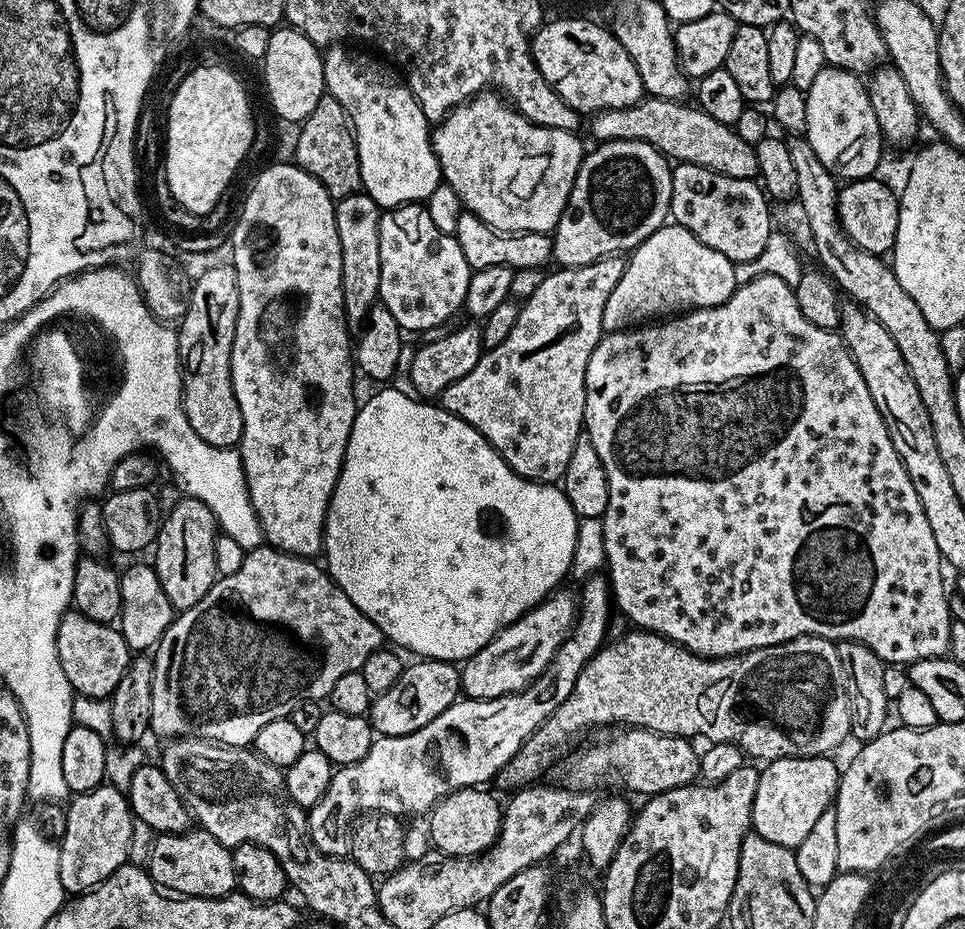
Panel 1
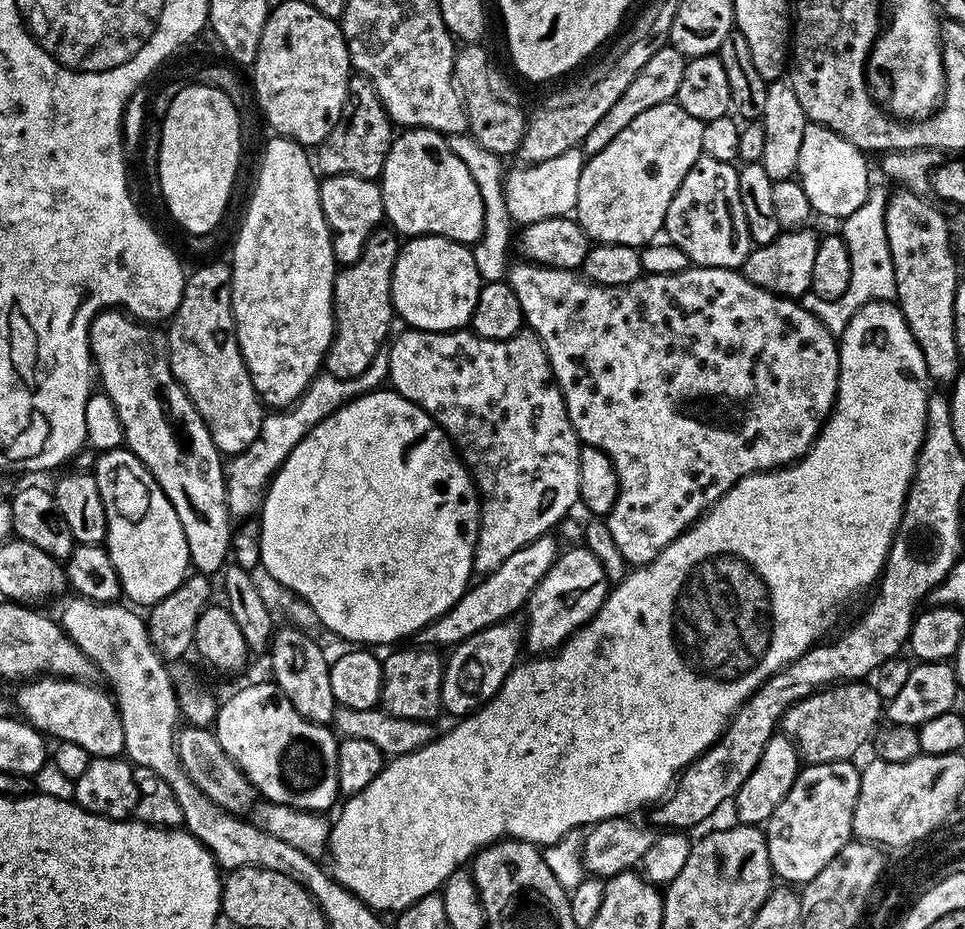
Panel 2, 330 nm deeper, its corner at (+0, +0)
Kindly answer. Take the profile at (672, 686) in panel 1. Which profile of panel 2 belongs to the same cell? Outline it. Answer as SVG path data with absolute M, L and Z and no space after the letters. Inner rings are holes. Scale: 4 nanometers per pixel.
M841 682L821 688L797 704L790 705L784 711L782 732L796 743L801 761L808 764L833 764L839 760L852 760L855 752L867 740L869 743L881 720L882 701L871 683Z

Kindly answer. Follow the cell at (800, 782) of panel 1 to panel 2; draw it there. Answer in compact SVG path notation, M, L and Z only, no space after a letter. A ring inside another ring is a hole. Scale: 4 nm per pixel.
M839 760L833 764L808 764L801 767L794 786L790 786L790 794L778 802L778 810L774 810L766 825L766 835L772 870L779 879L780 876L784 879L781 881L792 886L808 884L814 874L818 874L818 870L822 870L822 866L826 866L826 862L830 862L830 858L834 858L834 854L838 854L838 850L842 850L842 846L853 839L852 819L854 806L858 802L861 773L861 769L854 765L852 760Z

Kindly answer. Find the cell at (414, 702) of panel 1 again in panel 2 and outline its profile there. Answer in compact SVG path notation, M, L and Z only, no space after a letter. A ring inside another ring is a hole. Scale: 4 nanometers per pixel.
M519 619L503 620L501 624L490 626L461 644L451 649L444 665L444 681L442 682L443 711L449 712L452 718L463 718L477 712L483 704L488 704L494 694L506 682L521 659L524 642L524 626Z

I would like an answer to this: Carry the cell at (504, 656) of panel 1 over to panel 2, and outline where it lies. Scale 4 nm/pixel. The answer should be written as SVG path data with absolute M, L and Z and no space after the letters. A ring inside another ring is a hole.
M568 546L557 555L554 566L538 582L534 594L530 594L526 605L528 620L523 621L523 647L532 654L552 654L561 648L570 637L586 622L596 617L596 612L604 604L610 591L610 581L606 578L598 558L583 546Z

